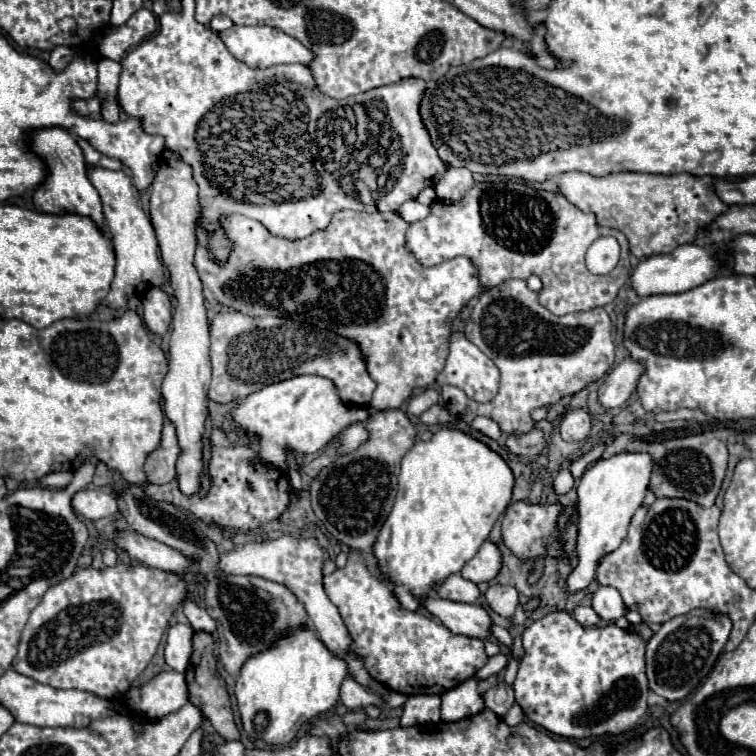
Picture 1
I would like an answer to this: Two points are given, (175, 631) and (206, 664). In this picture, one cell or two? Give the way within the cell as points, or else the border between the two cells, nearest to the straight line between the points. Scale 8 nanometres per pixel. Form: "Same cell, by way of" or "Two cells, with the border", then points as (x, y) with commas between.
Two cells, with the border (185, 674), (187, 666), (189, 665), (190, 657), (192, 657), (192, 653), (194, 650), (192, 639), (194, 637), (195, 632)

